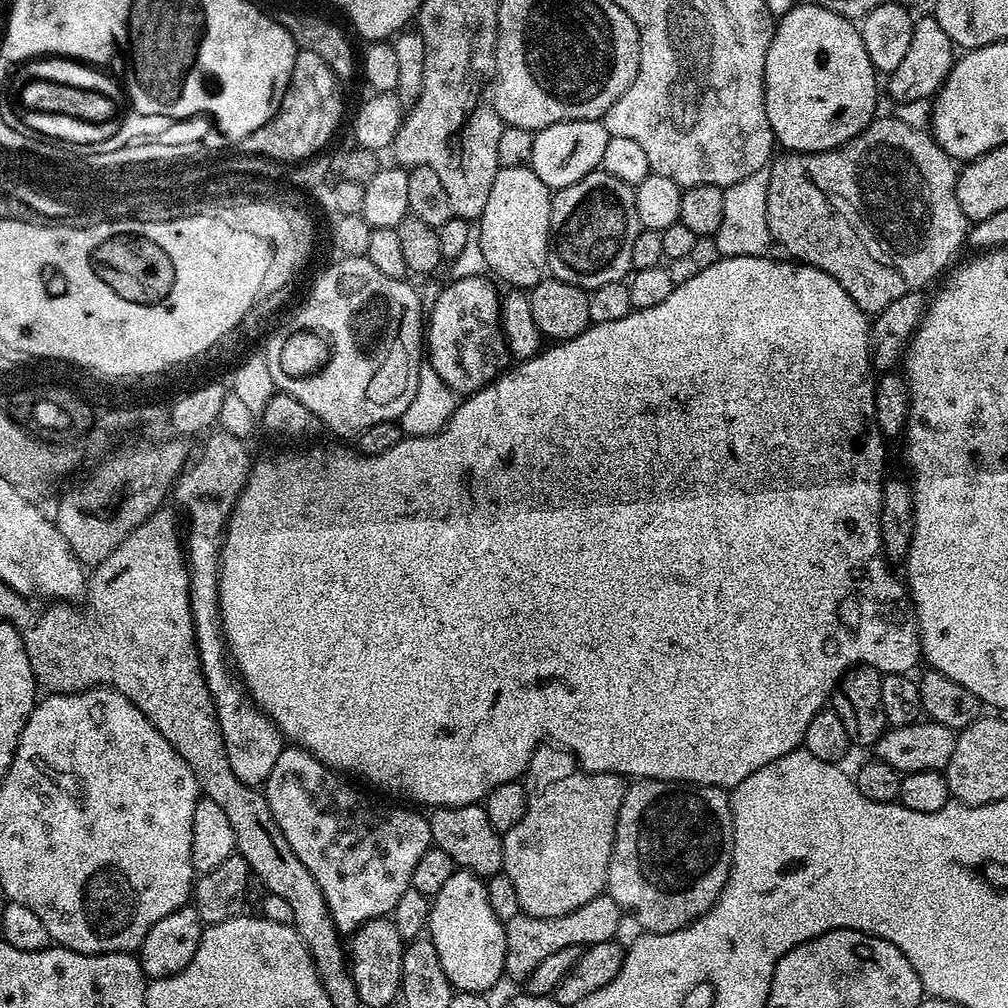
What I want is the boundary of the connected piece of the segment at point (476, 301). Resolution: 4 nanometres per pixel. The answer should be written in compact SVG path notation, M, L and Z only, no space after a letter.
M487 275L446 284L426 316L426 364L450 391L463 398L497 380L509 367L508 347L500 325L501 293L496 292L497 285Z

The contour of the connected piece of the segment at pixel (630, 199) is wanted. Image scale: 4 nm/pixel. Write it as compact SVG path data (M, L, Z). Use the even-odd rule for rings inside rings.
M597 170L574 182L574 186L555 189L548 235L548 272L551 279L570 282L585 290L606 286L606 282L624 280L633 271L634 238L638 238L641 230L635 187L618 182L618 178L609 172Z

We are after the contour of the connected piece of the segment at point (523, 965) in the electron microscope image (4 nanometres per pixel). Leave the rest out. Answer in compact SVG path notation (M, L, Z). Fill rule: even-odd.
M607 894L595 896L586 906L578 906L570 914L562 914L554 918L534 918L518 915L507 920L504 926L506 938L506 958L504 959L504 976L507 979L523 982L529 974L543 962L549 954L562 950L562 946L587 946L613 939L620 928L622 913L612 897Z

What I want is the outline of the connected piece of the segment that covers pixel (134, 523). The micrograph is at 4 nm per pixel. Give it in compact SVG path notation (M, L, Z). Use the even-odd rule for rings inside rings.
M165 438L156 446L138 446L120 453L90 474L87 481L67 489L56 508L54 523L81 564L95 566L103 562L138 525L158 511L167 496L169 499L176 477L190 460L187 442L184 438Z

